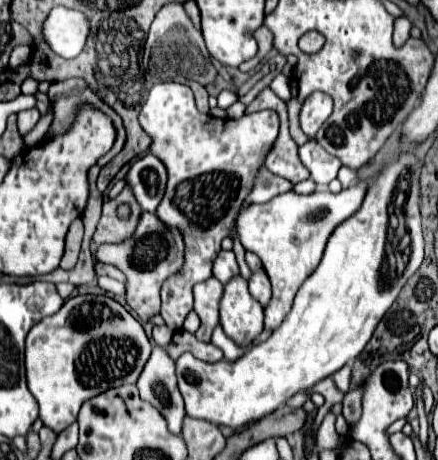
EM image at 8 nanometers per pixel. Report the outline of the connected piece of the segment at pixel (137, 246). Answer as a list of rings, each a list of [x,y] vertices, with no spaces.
[[[142,213],[132,237],[128,237],[120,245],[100,245],[94,257],[102,257],[102,261],[106,259],[104,263],[118,267],[126,275],[126,303],[139,318],[147,322],[160,312],[160,285],[166,277],[182,267],[184,241],[180,231],[166,227],[162,221],[158,221],[154,213]]]

